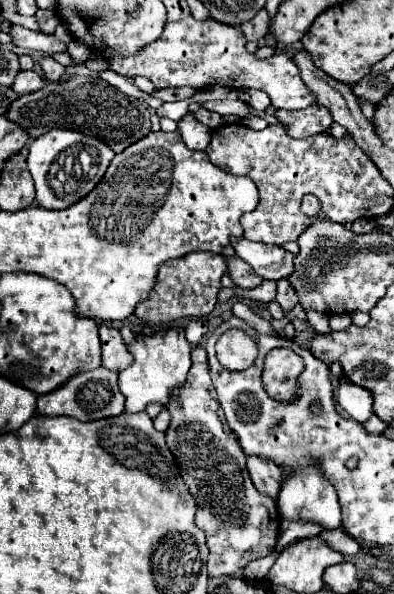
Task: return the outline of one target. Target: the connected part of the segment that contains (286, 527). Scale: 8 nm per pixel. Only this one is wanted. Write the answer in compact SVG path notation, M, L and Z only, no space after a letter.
M297 519L293 521L281 521L281 527L279 527L279 543L275 545L275 551L281 553L289 543L297 541L299 535L303 533L323 533L327 531L325 527L315 527L315 523L299 523Z

